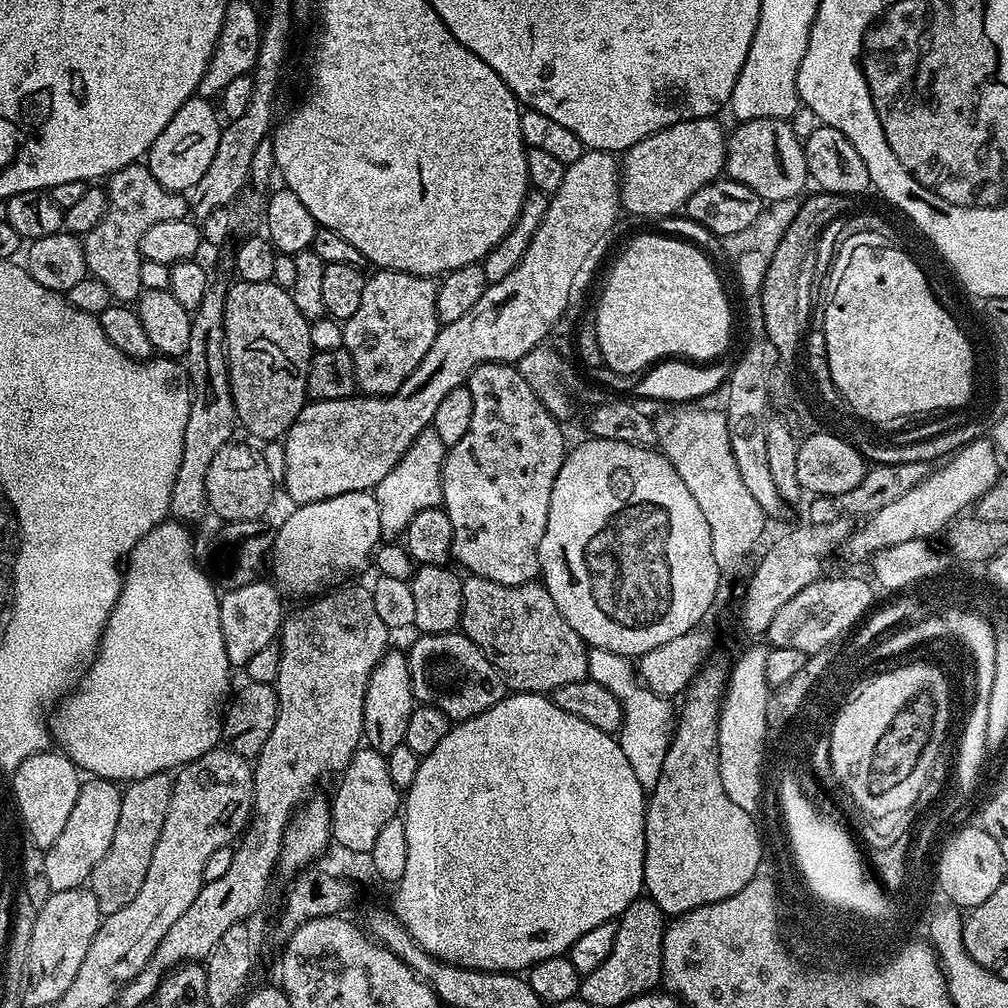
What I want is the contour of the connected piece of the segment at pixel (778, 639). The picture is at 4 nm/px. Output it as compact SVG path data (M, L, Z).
M832 576L829 580L816 580L806 586L806 590L798 590L798 594L794 594L794 598L790 598L790 602L786 602L786 606L782 606L778 614L774 614L766 633L767 643L773 648L802 650L806 654L823 653L827 644L834 643L843 632L851 633L856 628L855 624L867 614L868 607L872 604L873 585L869 584L856 576Z

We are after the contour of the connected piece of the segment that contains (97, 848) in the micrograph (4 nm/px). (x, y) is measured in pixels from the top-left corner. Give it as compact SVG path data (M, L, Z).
M88 778L81 783L66 827L62 829L62 834L58 834L58 842L54 842L44 853L46 878L53 892L81 887L91 877L94 866L102 862L118 826L118 813L122 811L121 791L121 785L110 780Z

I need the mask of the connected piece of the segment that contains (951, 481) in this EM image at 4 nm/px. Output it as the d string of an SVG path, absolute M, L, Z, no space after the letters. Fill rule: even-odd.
M977 438L971 440L956 455L945 459L937 470L929 471L928 477L914 490L906 490L902 498L890 502L890 506L882 506L874 515L867 519L862 528L857 527L849 536L846 552L852 556L871 558L883 548L895 546L910 539L931 541L939 532L943 533L963 513L971 509L977 500L986 494L1000 479L1002 469L1001 457L998 455L991 439ZM966 508L966 509L963 509Z

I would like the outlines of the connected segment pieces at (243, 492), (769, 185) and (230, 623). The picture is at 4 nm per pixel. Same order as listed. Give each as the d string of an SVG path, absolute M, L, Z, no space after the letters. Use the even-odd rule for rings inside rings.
M233 440L222 446L207 471L207 496L209 509L225 523L263 519L274 496L276 481L267 469L263 453Z
M754 118L737 123L737 128L733 132L731 129L728 136L728 149L724 159L727 179L742 182L742 186L750 186L750 190L754 190L754 194L758 194L764 202L795 201L805 191L803 188L809 187L810 177L801 137L796 137L796 132L790 125L788 120L774 118Z
M261 578L246 586L229 588L220 596L222 642L226 642L226 658L233 669L240 670L254 654L270 646L279 637L286 615L285 601L272 582Z

